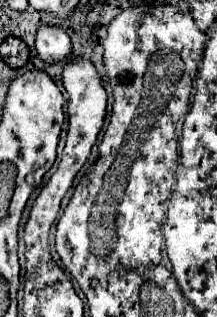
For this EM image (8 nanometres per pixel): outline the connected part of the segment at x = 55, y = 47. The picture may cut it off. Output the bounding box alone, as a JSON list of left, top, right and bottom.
[36,25,72,65]

